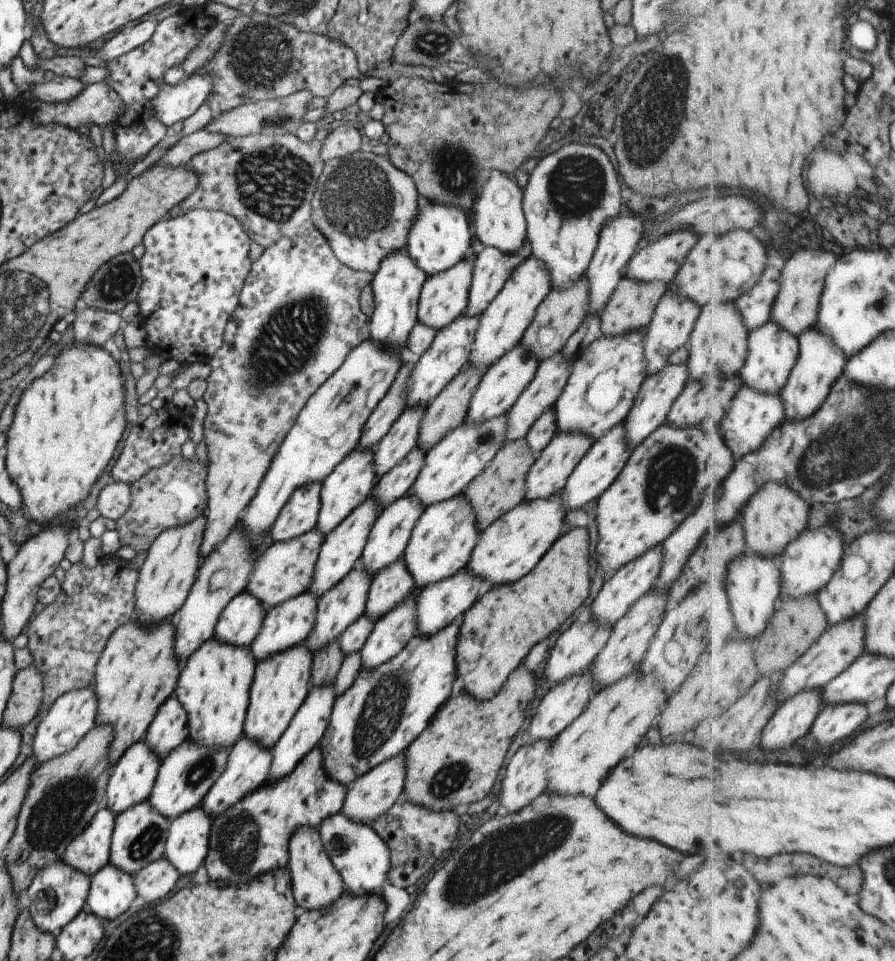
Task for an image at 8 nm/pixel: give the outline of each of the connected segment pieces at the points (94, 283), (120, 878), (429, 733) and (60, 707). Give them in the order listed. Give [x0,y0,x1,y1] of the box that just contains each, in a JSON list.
[[79,253,142,314],[83,862,136,924],[403,663,535,811],[32,686,98,764]]

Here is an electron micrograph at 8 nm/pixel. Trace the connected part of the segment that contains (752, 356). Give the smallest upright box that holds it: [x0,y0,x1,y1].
[740,321,801,393]

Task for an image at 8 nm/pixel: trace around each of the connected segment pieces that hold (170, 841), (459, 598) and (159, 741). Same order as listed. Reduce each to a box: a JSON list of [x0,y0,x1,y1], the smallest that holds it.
[[163,806,210,876],[416,569,482,636],[143,697,187,760]]

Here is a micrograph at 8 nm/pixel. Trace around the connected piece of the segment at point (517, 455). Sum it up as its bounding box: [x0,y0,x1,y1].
[461,438,536,532]

